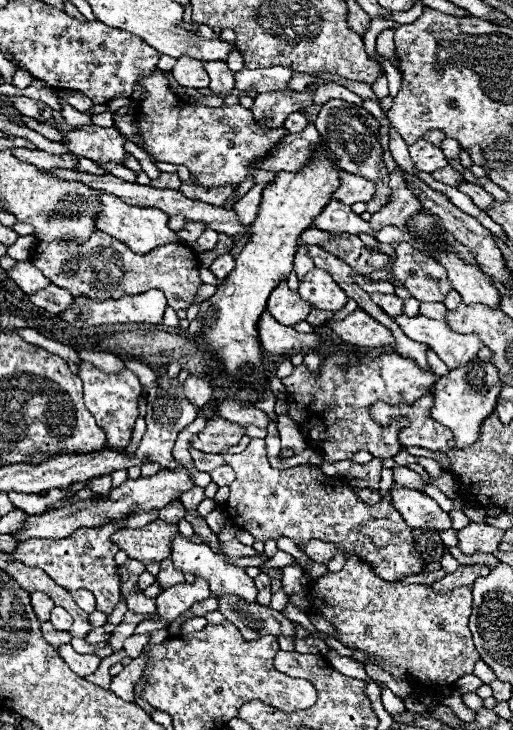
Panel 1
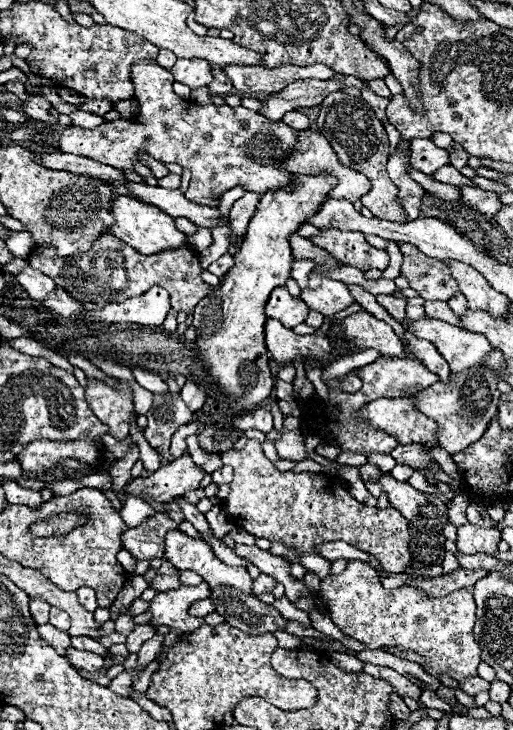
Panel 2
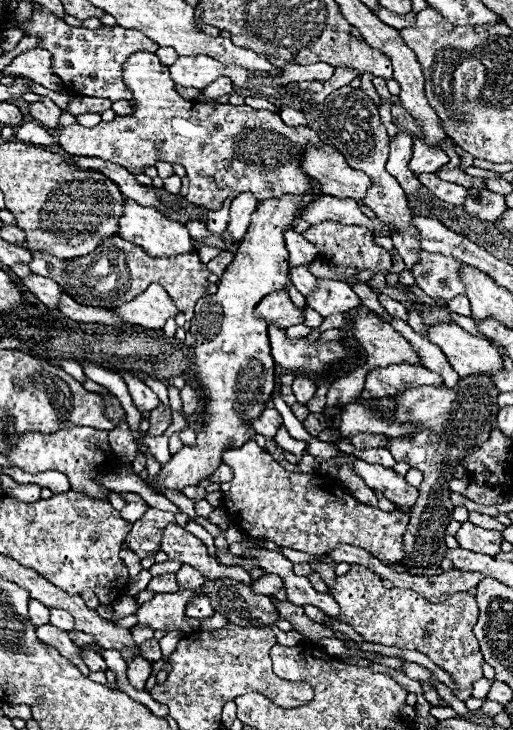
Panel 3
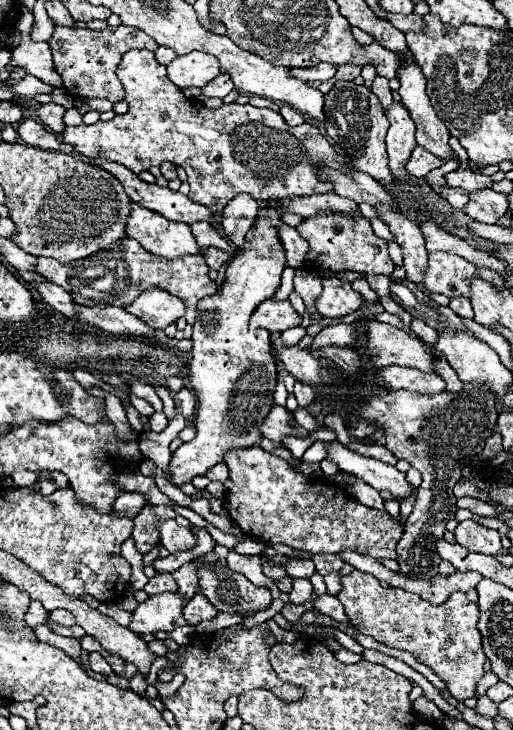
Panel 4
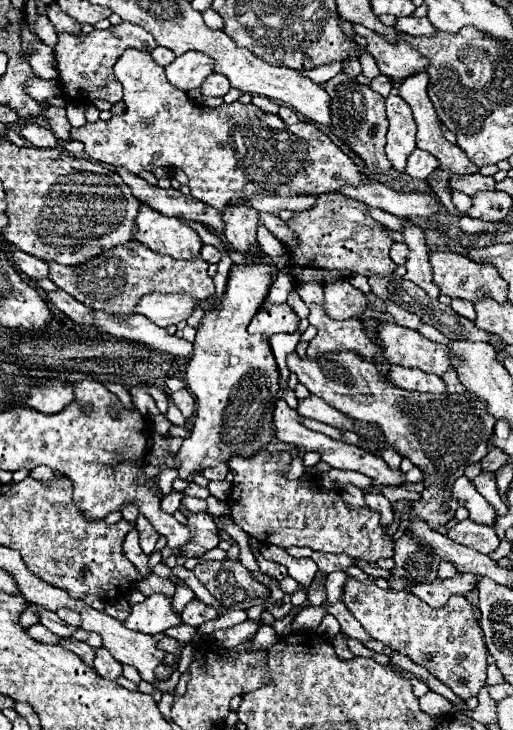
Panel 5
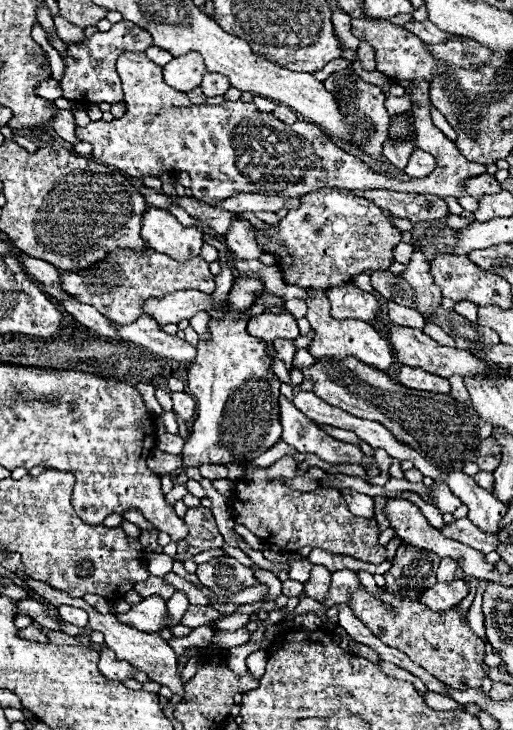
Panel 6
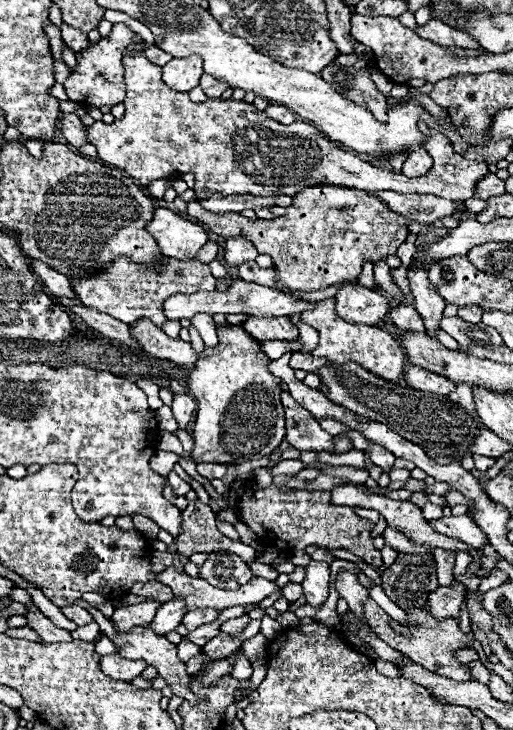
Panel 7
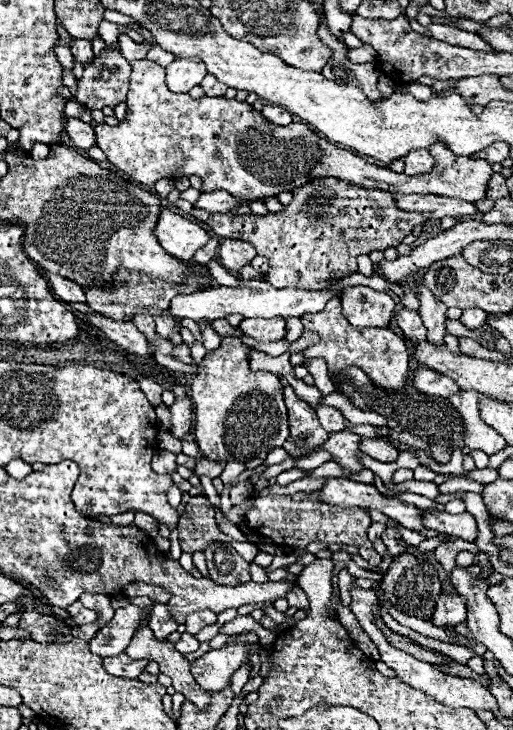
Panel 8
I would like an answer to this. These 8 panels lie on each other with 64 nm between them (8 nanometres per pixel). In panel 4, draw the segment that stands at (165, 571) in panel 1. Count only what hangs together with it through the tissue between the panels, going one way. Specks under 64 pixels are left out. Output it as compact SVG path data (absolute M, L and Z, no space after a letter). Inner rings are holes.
M156 574L148 580L148 584L142 588L146 594L162 594L162 592L176 592L178 586L170 574Z

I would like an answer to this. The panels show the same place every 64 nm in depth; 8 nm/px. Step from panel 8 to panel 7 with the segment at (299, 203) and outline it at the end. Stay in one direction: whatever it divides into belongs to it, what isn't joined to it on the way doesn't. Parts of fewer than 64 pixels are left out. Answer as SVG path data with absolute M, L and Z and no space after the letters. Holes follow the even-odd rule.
M308 186L306 190L300 190L294 196L292 206L286 208L284 216L276 216L272 220L250 220L240 214L214 214L204 210L198 202L188 204L188 214L196 220L204 222L212 232L216 232L222 238L230 236L242 236L250 240L260 254L268 254L274 260L276 270L276 286L278 288L292 288L292 290L318 290L328 288L332 284L340 284L346 280L352 280L360 274L364 260L378 260L386 258L388 254L394 254L398 246L408 236L408 222L410 218L402 214L394 214L386 204L382 204L380 198L374 194L368 194L364 190L350 190L346 186Z

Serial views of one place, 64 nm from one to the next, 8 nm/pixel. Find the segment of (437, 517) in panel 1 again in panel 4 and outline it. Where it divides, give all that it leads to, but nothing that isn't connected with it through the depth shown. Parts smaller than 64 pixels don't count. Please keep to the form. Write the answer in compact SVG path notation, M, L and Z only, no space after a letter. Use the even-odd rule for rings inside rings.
M336 440L326 442L326 450L328 450L326 460L334 462L342 472L358 476L360 480L364 480L376 490L388 490L394 496L400 496L400 500L412 496L412 486L406 482L406 476L398 472L394 466L356 454L354 450L342 446Z

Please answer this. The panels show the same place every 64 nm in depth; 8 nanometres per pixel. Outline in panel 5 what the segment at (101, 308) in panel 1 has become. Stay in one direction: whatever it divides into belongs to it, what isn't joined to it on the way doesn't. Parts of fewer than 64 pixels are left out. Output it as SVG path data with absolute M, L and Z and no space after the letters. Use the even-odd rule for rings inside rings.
M152 292L142 296L136 312L148 316L156 326L166 328L170 324L178 324L180 320L188 320L196 306L200 306L200 302L190 294Z

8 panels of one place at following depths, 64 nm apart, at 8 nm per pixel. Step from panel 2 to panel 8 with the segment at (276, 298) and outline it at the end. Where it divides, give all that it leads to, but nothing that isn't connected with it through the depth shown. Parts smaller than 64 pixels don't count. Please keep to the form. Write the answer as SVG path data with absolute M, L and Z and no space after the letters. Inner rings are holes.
M244 318L240 330L258 342L276 342L286 336L284 318Z

